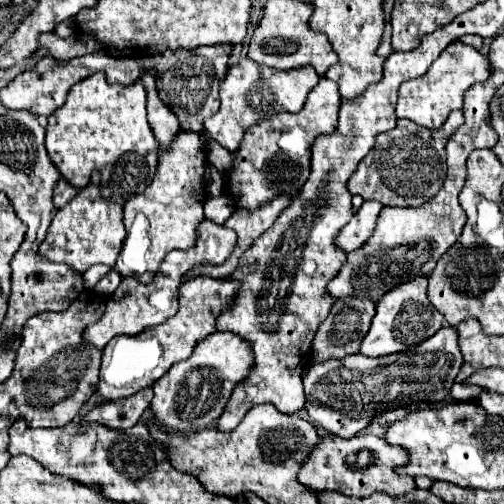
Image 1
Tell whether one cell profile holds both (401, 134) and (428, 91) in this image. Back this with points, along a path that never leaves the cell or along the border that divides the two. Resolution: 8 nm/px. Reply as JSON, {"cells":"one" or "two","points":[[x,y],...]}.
{"cells":"two","points":[[399,118],[409,119],[426,129],[432,130],[442,127],[452,111],[462,110]]}

